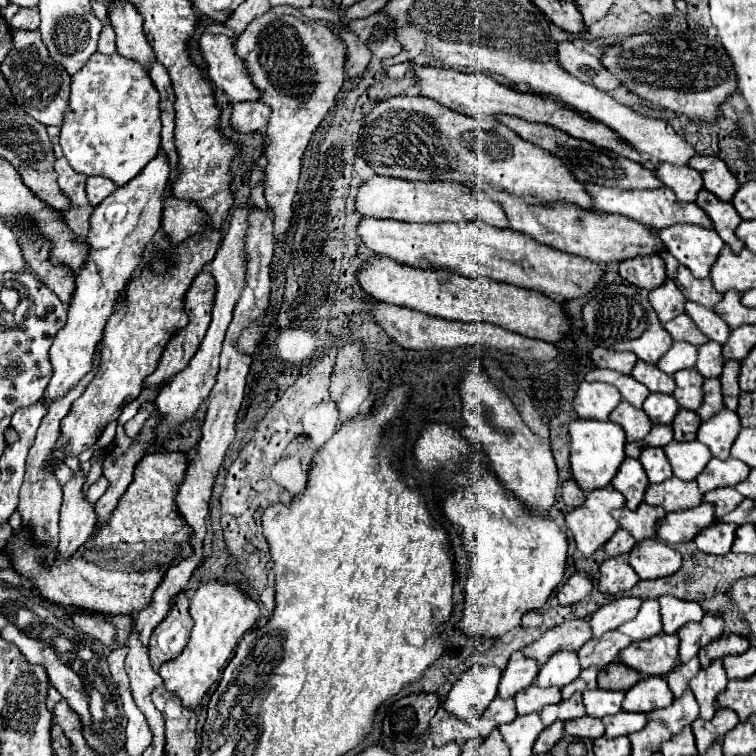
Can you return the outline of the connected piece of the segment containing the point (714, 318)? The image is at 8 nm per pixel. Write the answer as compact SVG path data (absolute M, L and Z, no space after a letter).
M686 301L686 313L692 317L692 321L696 323L696 327L712 341L718 341L720 345L726 343L728 335L730 335L730 327L720 319L720 315L716 315L714 309L710 307L702 307L698 303Z

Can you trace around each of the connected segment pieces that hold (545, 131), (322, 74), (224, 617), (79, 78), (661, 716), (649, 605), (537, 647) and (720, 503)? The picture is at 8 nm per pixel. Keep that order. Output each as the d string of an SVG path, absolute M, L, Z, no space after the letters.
M496 115L496 121L506 125L508 129L512 129L514 133L518 133L524 141L532 143L532 145L538 145L540 149L556 155L568 169L570 173L582 181L582 183L598 183L598 185L616 185L616 187L622 187L622 189L656 189L660 187L662 183L654 177L654 173L650 169L646 169L644 165L636 163L636 161L630 161L630 159L624 159L620 155L616 155L614 151L608 151L608 149L602 149L602 147L596 147L592 145L590 141L584 141L584 139L576 139L552 125L544 125L544 123L532 123L532 121L526 121L526 119L520 119L520 117L514 117L514 115Z
M274 7L264 13L264 17L252 21L252 25L248 25L248 29L236 39L236 55L244 61L248 77L260 91L258 101L272 109L266 131L270 143L266 147L268 165L264 197L276 213L276 239L284 241L292 217L292 199L298 189L302 153L314 129L336 103L336 93L344 81L342 67L346 47L324 23L302 21L292 15L292 11Z
M212 581L202 585L190 599L190 615L194 619L194 627L188 645L176 659L166 661L158 669L158 675L164 679L166 689L182 699L184 707L194 709L206 691L214 685L214 681L218 681L218 675L234 655L238 641L246 635L246 631L254 629L260 617L260 609L258 603L250 601L238 587Z
M92 53L86 65L72 75L70 85L70 111L64 115L64 125L60 133L60 147L64 149L64 157L70 167L84 175L102 175L112 179L116 185L126 185L132 177L136 177L150 159L156 157L160 149L160 109L158 109L158 93L150 81L150 77L136 65L134 61L124 61L118 53L102 55Z
M688 691L688 693L684 693L684 697L680 697L680 701L674 701L674 705L670 705L666 709L656 709L656 711L648 713L646 717L650 721L658 721L658 723L666 725L676 735L698 719L698 705L696 705L696 699L692 697L692 691Z
M644 601L638 615L618 627L620 633L628 635L632 641L644 641L662 631L662 621L660 621L660 607L658 601Z
M566 621L558 627L552 627L546 631L540 639L526 645L522 653L526 657L532 657L538 661L538 665L544 665L556 651L578 651L586 641L592 639L592 629L588 621Z
M718 487L710 493L704 493L704 501L714 505L714 513L716 519L728 515L732 509L736 509L740 505L740 501L744 501L744 495L736 491L736 487Z

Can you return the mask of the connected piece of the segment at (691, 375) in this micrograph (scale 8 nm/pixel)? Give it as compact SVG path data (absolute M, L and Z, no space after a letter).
M682 369L674 375L674 381L676 381L674 399L680 403L680 407L688 411L696 411L702 403L704 377L700 377L696 369Z

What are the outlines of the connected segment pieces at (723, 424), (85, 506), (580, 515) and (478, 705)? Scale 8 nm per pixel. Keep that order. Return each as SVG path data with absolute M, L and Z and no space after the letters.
M730 409L718 411L712 419L704 421L698 429L698 441L704 443L716 459L728 459L730 447L740 431L738 415Z
M76 471L74 479L62 485L64 501L60 507L60 545L58 559L70 559L80 545L84 545L96 527L96 515L92 513L92 505L82 495L82 485L86 477L82 471Z
M608 485L590 491L584 505L566 515L566 525L574 533L576 547L582 555L592 555L620 529L620 523L612 517L612 509L620 509L624 505L624 495Z
M474 665L466 669L452 685L444 703L444 711L462 721L474 721L496 697L500 677L502 671L498 667Z

